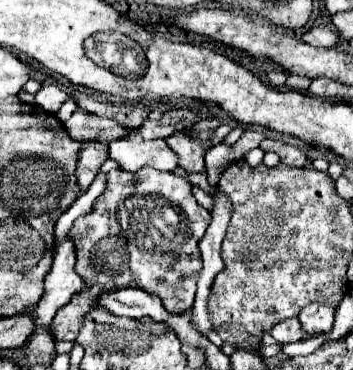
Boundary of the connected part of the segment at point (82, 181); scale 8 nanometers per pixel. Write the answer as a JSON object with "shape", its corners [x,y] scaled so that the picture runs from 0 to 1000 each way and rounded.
{"shape":[[[263,384],[263,389],[241,389],[241,400],[224,416],[224,443],[218,443],[218,486],[229,514],[241,519],[263,481],[275,476],[286,443],[303,432],[303,395],[286,384]]]}

